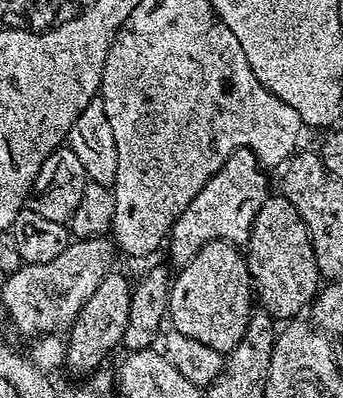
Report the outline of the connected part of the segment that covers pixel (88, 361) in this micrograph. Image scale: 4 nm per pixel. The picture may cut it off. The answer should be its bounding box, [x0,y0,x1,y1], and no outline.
[65,271,133,375]

